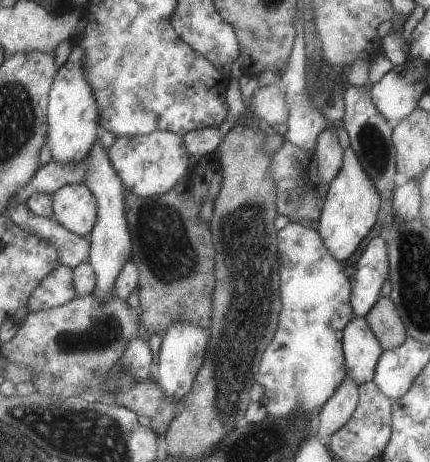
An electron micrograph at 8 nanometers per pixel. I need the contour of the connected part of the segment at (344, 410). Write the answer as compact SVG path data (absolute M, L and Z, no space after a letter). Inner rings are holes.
M345 377L326 400L316 416L318 438L332 435L350 419L359 398L357 386L351 379Z

